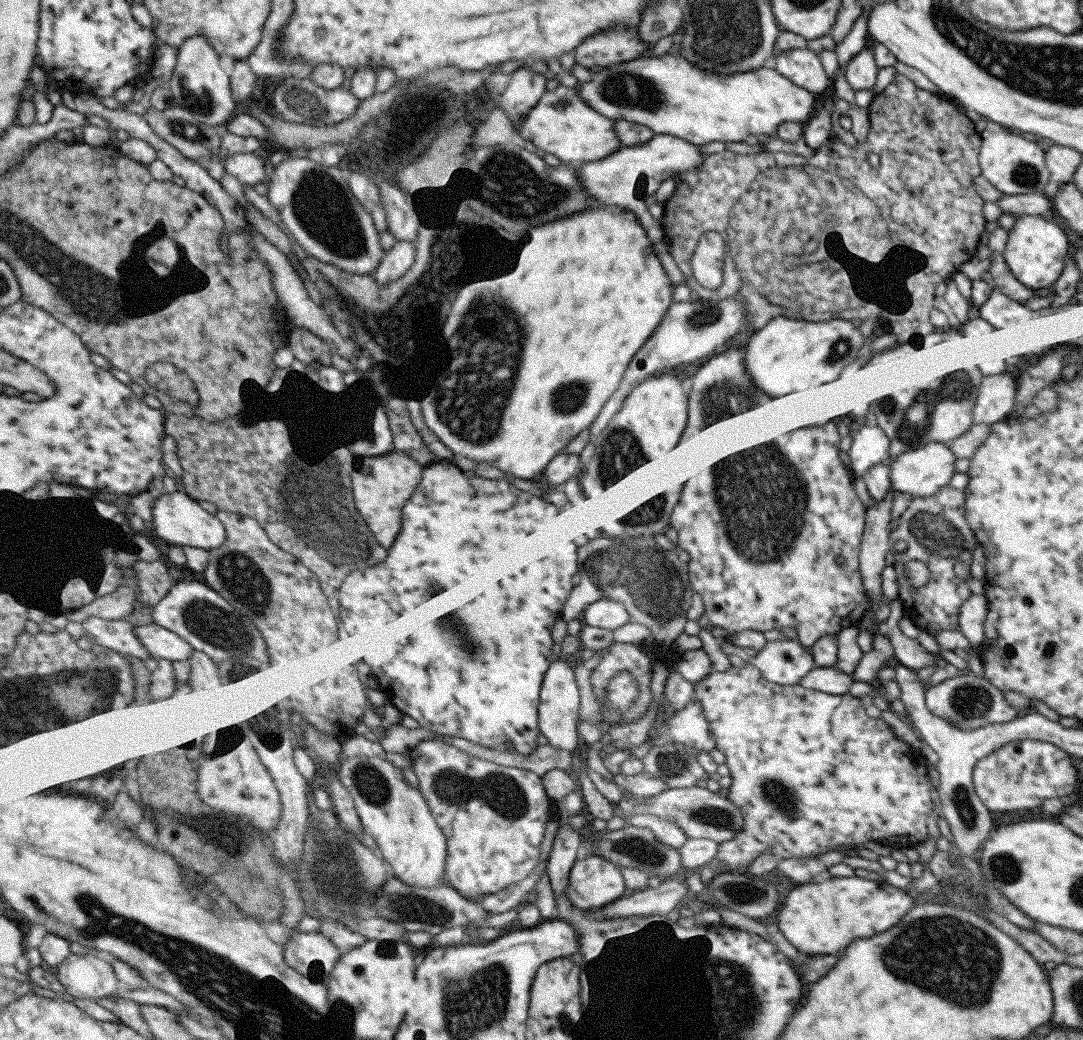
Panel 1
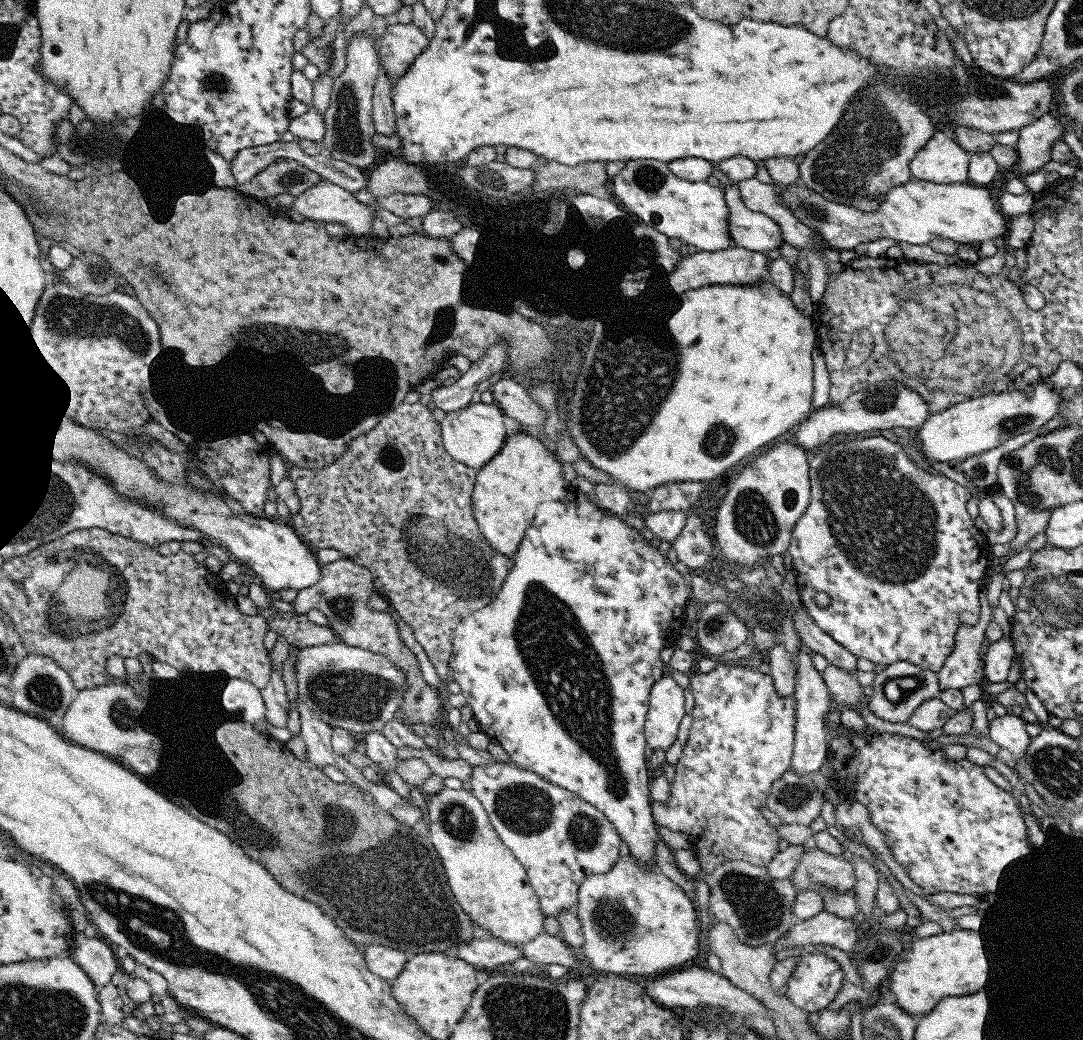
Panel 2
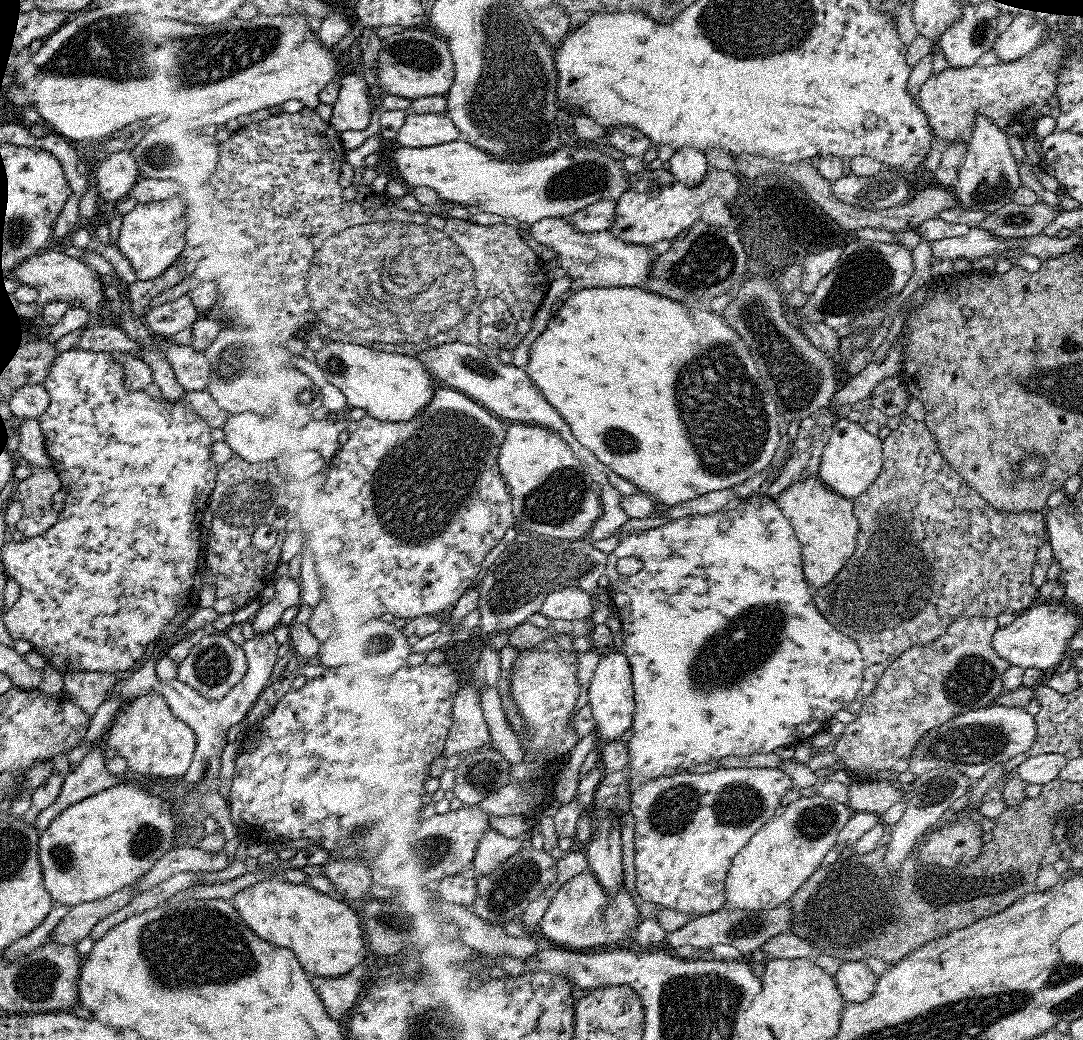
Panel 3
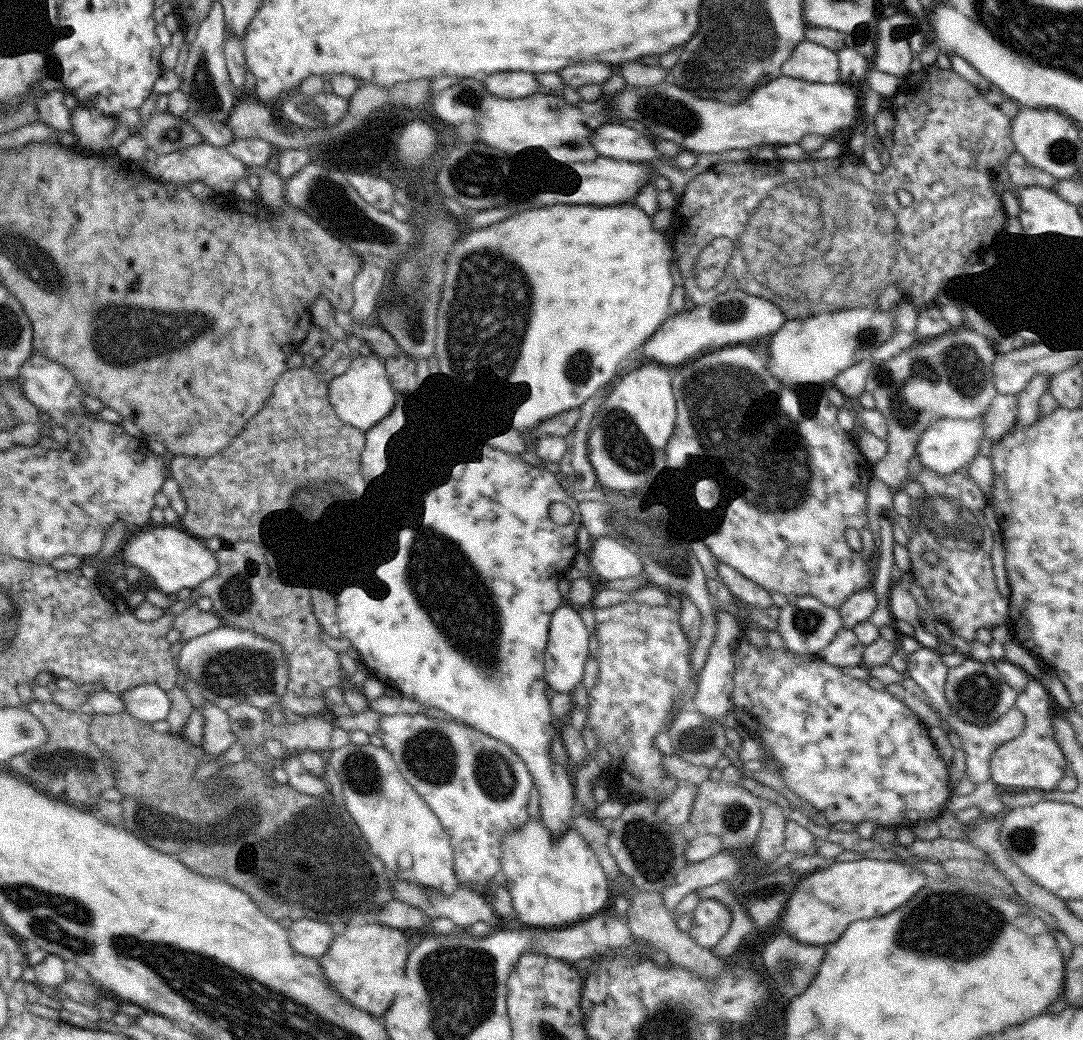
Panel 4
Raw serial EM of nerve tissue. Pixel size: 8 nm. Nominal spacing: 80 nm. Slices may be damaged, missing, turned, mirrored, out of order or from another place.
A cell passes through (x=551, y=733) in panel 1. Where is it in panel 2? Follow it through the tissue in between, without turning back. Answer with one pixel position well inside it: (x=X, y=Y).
(x=668, y=704)

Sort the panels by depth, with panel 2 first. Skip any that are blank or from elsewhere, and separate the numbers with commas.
2, 4, 3, 1

